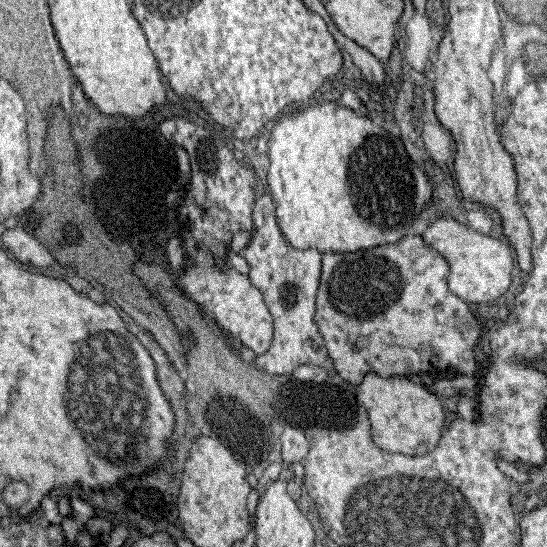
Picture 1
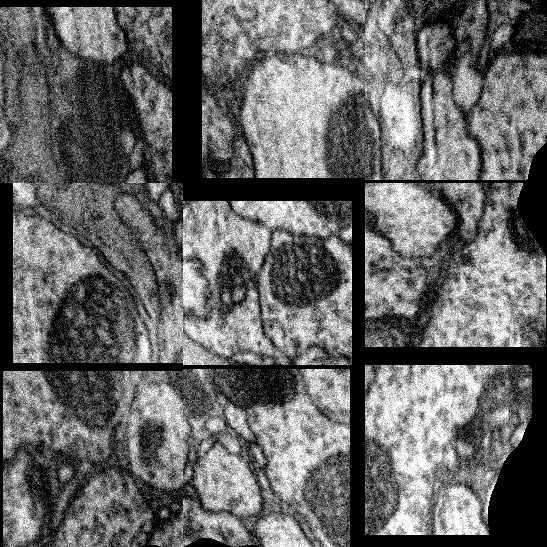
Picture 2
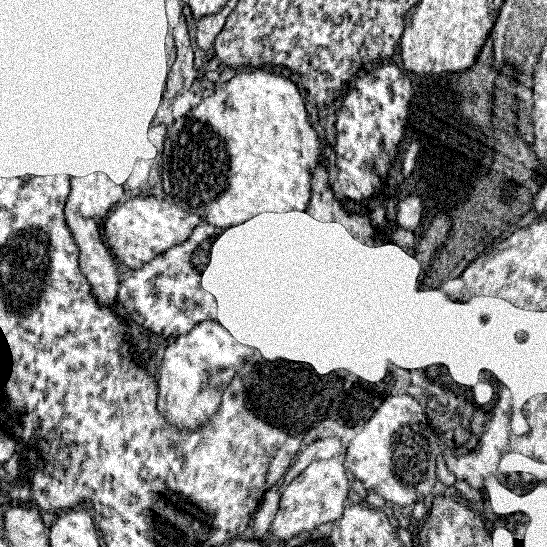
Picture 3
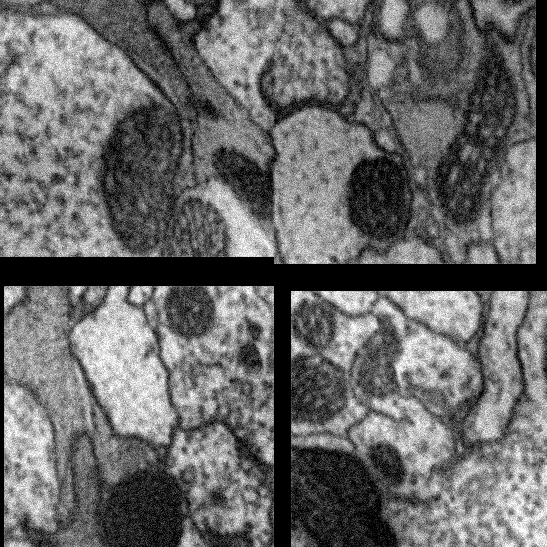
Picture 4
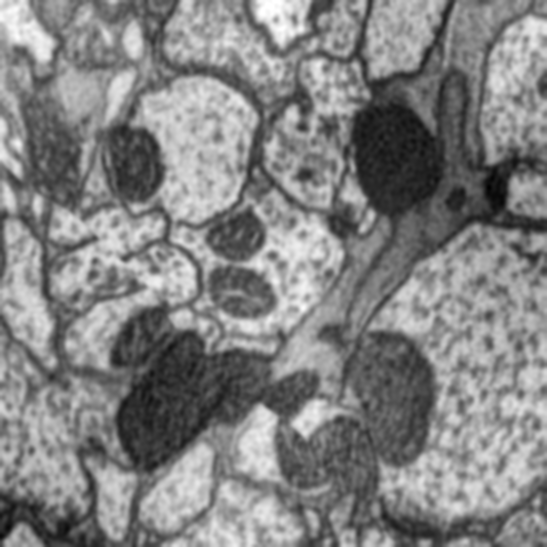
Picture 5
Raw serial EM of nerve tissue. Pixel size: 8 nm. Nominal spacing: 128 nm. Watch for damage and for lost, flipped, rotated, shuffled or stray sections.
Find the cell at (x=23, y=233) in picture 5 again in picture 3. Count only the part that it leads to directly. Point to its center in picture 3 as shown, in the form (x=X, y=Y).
(x=95, y=184)

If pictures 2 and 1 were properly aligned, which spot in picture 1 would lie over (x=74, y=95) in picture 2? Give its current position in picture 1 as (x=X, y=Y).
(x=105, y=152)

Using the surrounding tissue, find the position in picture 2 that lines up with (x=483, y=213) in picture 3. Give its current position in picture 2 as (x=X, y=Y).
(x=82, y=198)

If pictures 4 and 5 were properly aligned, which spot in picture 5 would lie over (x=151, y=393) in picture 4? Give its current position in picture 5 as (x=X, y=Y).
(x=380, y=28)

